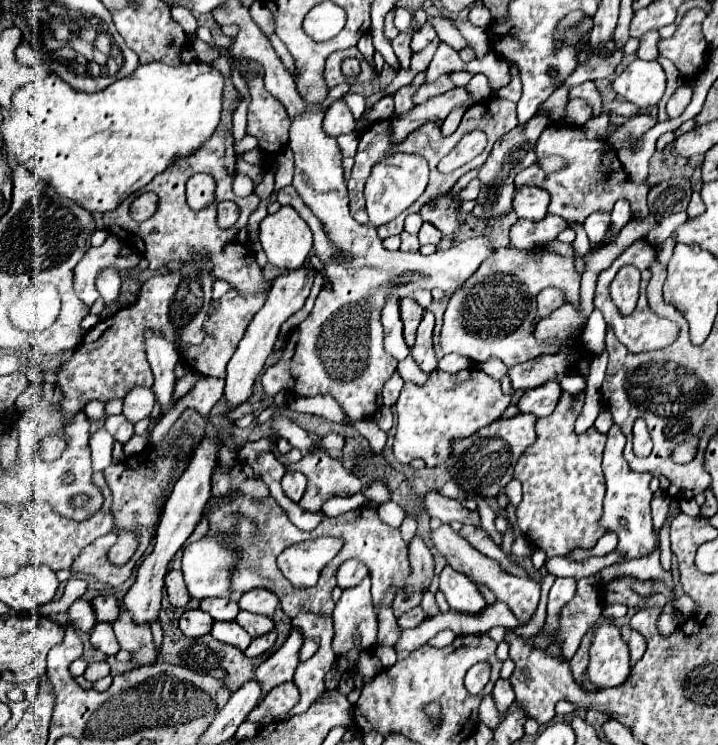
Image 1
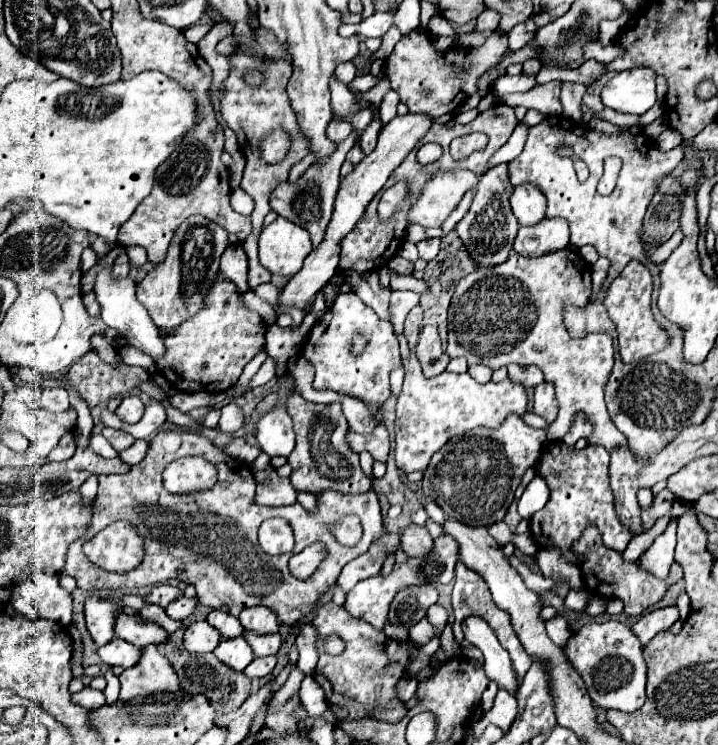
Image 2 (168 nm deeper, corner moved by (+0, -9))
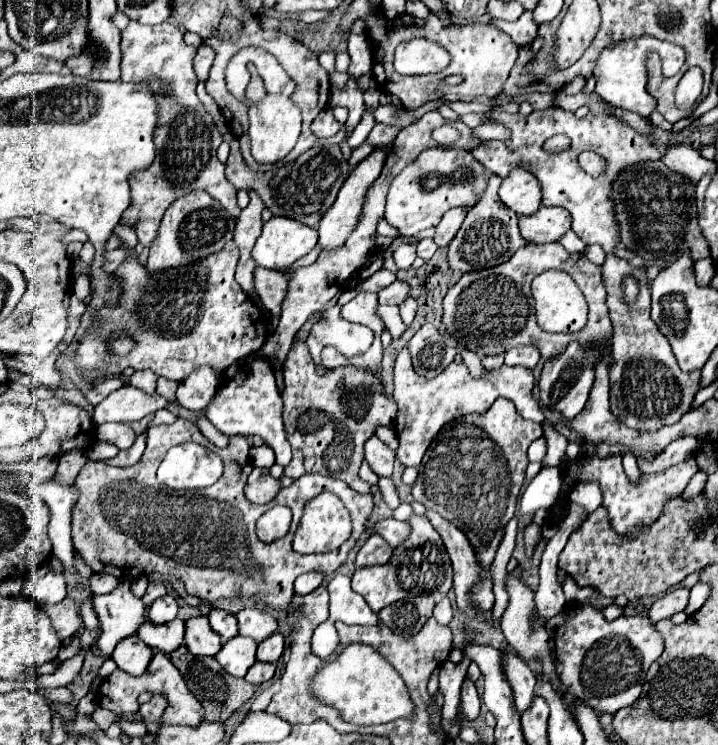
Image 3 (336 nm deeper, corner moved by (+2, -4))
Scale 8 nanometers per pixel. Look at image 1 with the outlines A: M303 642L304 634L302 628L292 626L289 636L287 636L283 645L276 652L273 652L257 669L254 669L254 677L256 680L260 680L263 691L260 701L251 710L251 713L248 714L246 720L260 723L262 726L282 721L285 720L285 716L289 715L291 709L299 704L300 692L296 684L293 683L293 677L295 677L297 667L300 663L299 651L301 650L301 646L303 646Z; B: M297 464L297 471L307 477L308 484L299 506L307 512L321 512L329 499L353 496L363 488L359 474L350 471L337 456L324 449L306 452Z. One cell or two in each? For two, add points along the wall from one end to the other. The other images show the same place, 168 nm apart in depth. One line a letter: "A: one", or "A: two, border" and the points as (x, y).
A: two, border (292, 681), (288, 680), (275, 685), (261, 699)
B: one

